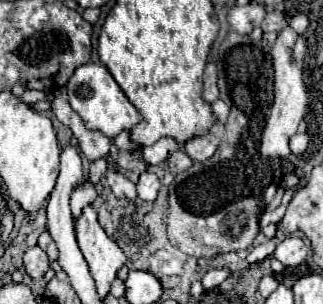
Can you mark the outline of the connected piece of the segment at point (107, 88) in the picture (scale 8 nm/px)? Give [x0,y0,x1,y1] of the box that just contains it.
[67,62,141,138]

